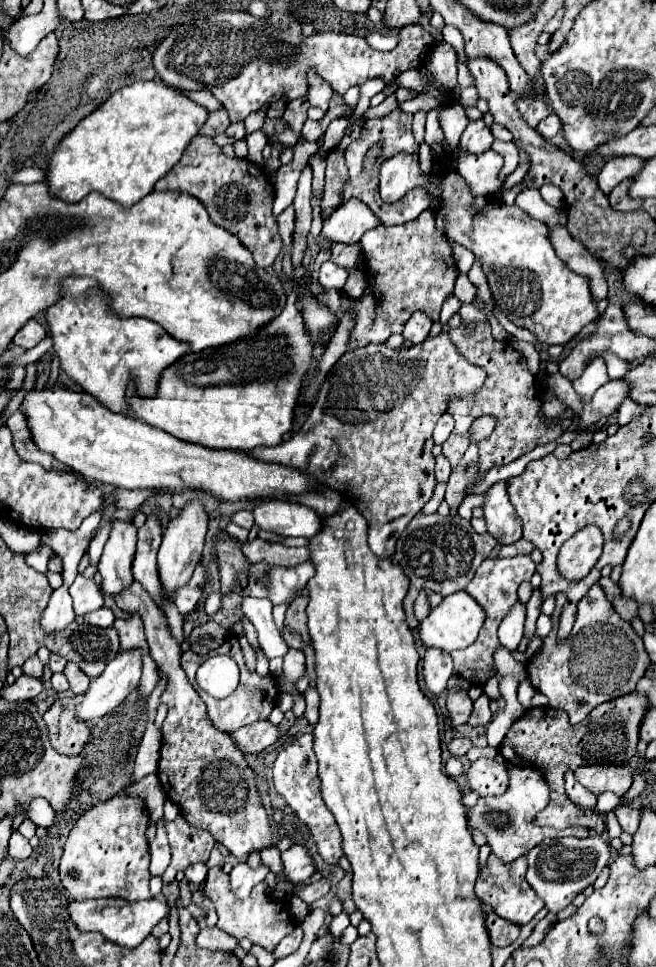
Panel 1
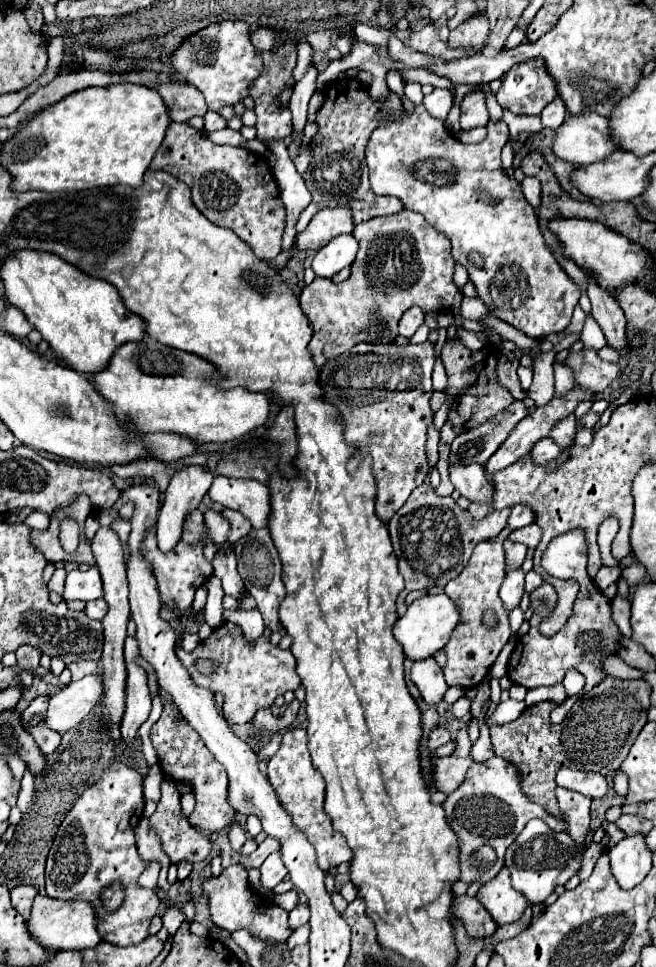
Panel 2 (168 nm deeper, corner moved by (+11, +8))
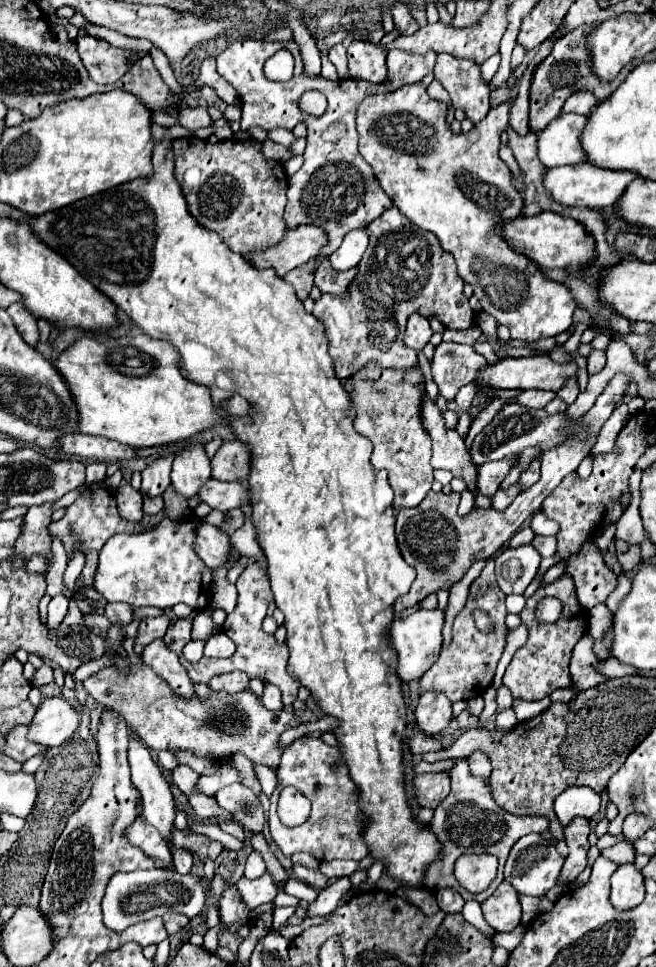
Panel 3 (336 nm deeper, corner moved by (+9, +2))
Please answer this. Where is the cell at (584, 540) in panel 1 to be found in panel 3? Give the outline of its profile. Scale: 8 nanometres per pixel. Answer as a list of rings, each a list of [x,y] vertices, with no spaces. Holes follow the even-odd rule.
[[[560,576],[556,582],[540,586],[534,596],[530,596],[526,600],[524,610],[520,612],[520,620],[522,624],[528,628],[528,642],[514,654],[512,662],[506,668],[504,674],[504,686],[512,692],[512,696],[516,700],[542,700],[546,696],[552,694],[552,690],[556,688],[568,688],[570,686],[570,672],[568,672],[568,664],[570,664],[570,652],[574,648],[574,644],[582,638],[582,634],[586,634],[588,630],[588,616],[586,610],[582,610],[582,606],[574,606],[574,602],[566,602],[562,608],[562,616],[554,622],[554,624],[542,624],[536,618],[536,606],[540,604],[540,600],[544,598],[576,598],[576,590],[574,590],[574,582],[570,576]]]

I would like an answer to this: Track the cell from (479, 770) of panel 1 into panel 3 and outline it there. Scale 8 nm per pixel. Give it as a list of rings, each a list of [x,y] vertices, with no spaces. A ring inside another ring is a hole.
[[[444,772],[418,774],[414,778],[414,792],[422,808],[436,808],[450,792],[450,778]]]

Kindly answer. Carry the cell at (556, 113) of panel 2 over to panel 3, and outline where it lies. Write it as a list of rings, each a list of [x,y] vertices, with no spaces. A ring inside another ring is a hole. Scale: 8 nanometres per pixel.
[[[578,92],[578,94],[572,94],[568,100],[566,100],[566,104],[564,104],[564,108],[562,108],[562,112],[576,112],[576,114],[588,114],[594,106],[596,106],[596,96],[592,94],[592,92]]]

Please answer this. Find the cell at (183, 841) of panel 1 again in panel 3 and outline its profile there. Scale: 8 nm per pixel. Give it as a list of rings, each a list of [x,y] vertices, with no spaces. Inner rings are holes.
[[[174,828],[174,844],[180,846],[180,848],[190,850],[200,860],[206,860],[206,858],[216,860],[222,852],[220,842],[214,842],[214,840],[210,840],[206,836],[200,836],[200,834],[194,834],[194,832],[188,834],[188,832],[176,830],[176,828]]]

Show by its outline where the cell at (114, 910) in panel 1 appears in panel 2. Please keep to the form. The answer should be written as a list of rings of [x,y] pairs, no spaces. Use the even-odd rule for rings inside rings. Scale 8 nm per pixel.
[[[36,896],[32,916],[26,922],[30,934],[42,948],[48,950],[84,950],[94,948],[102,938],[98,934],[98,916],[92,904],[84,900],[56,900],[50,896]]]

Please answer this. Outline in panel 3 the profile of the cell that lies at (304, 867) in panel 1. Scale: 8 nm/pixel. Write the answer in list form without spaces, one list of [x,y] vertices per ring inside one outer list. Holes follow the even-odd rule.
[[[268,872],[262,878],[258,878],[258,880],[240,878],[236,882],[236,888],[238,888],[242,900],[246,902],[246,906],[250,910],[256,910],[262,904],[274,902],[274,898],[278,894],[278,888],[276,888],[276,884],[274,884],[274,880],[272,880],[272,876]]]

